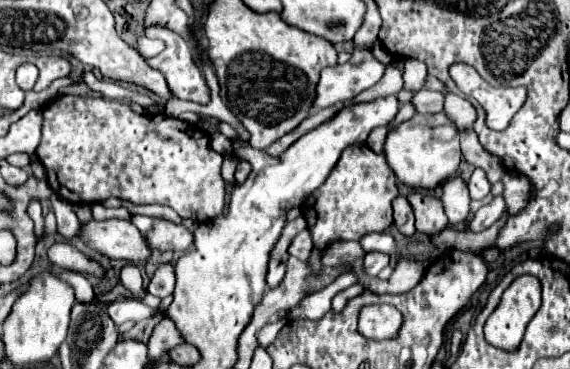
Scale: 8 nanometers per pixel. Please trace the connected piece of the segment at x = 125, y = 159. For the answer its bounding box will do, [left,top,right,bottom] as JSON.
[38,96,224,222]

